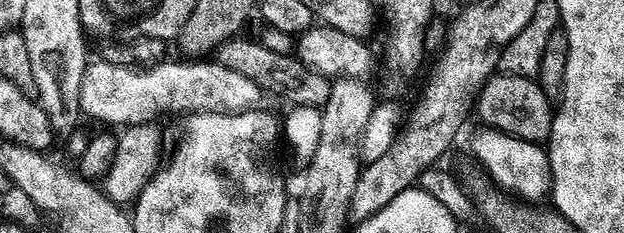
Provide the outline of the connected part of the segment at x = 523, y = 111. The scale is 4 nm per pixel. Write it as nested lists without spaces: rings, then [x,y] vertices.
[[[504,73],[492,74],[485,80],[476,96],[475,111],[478,111],[484,126],[511,134],[515,138],[541,143],[551,134],[553,103],[534,78]]]

